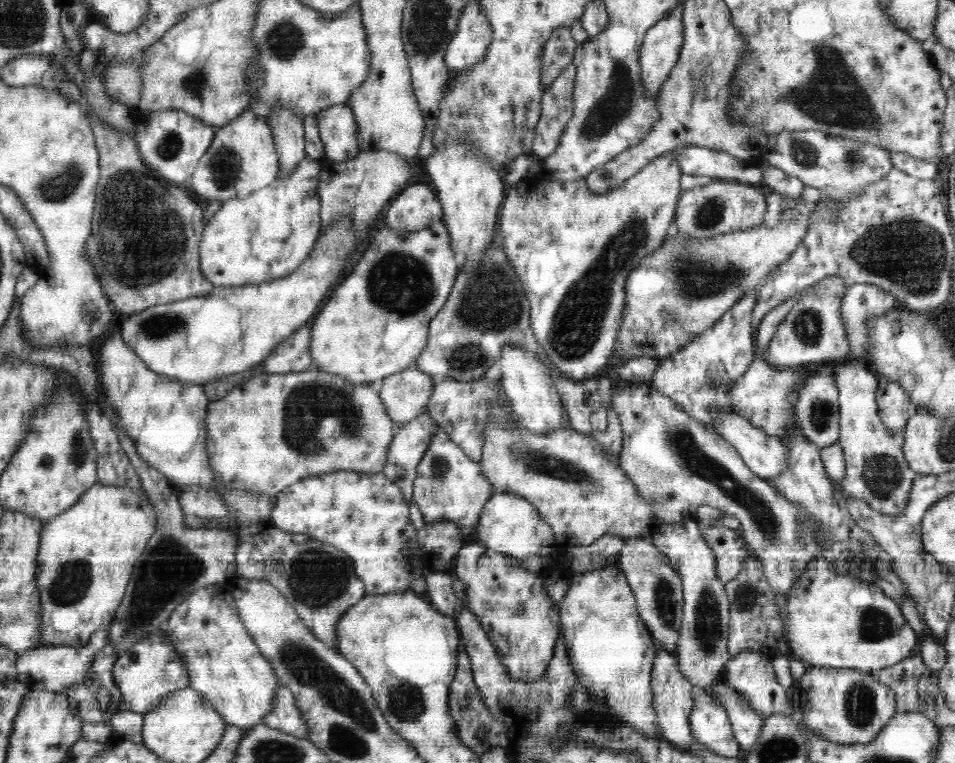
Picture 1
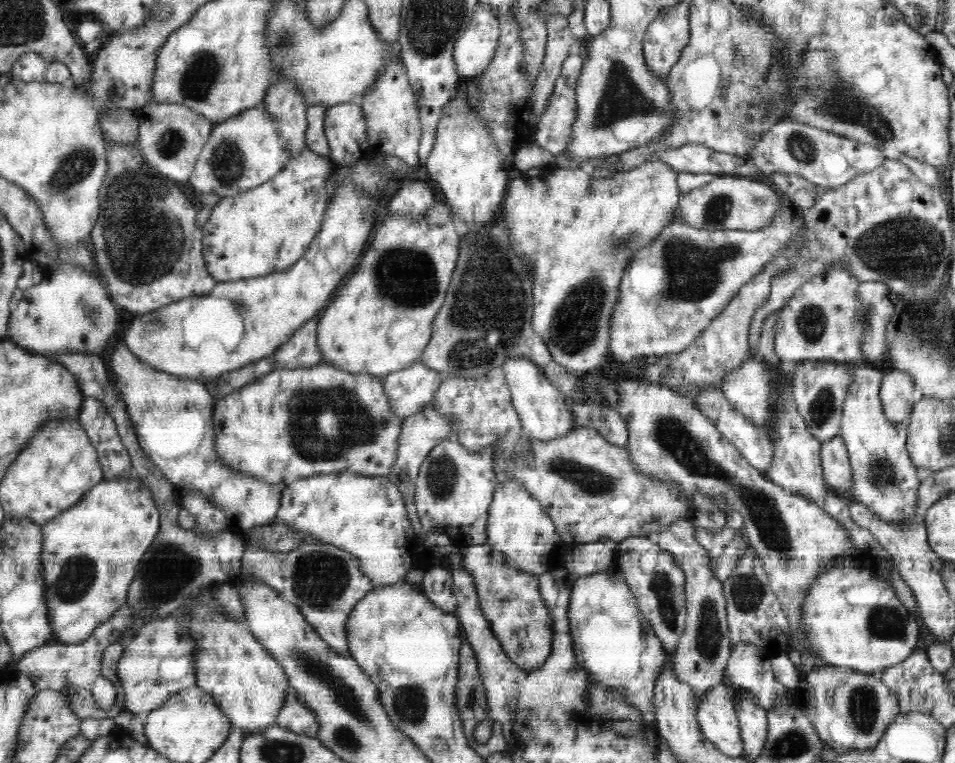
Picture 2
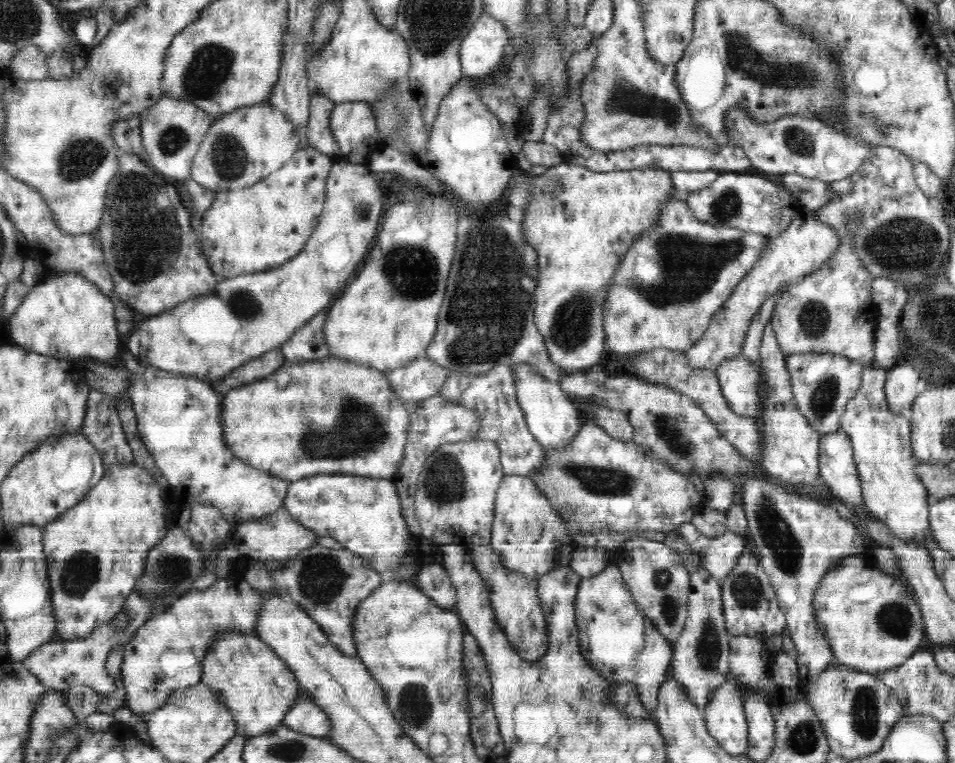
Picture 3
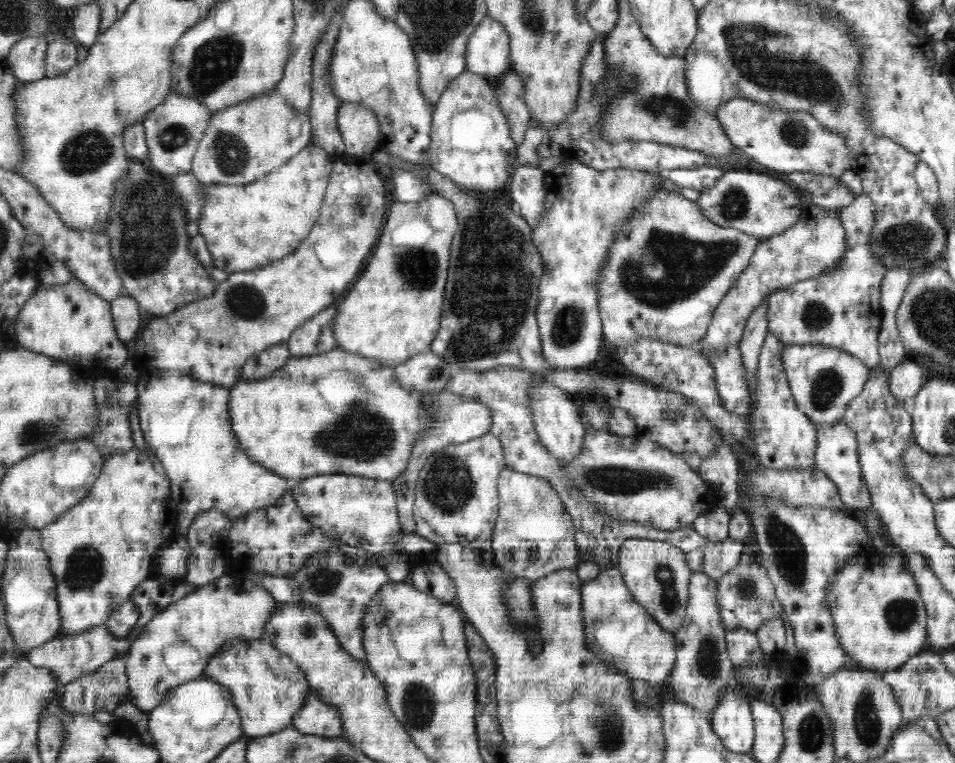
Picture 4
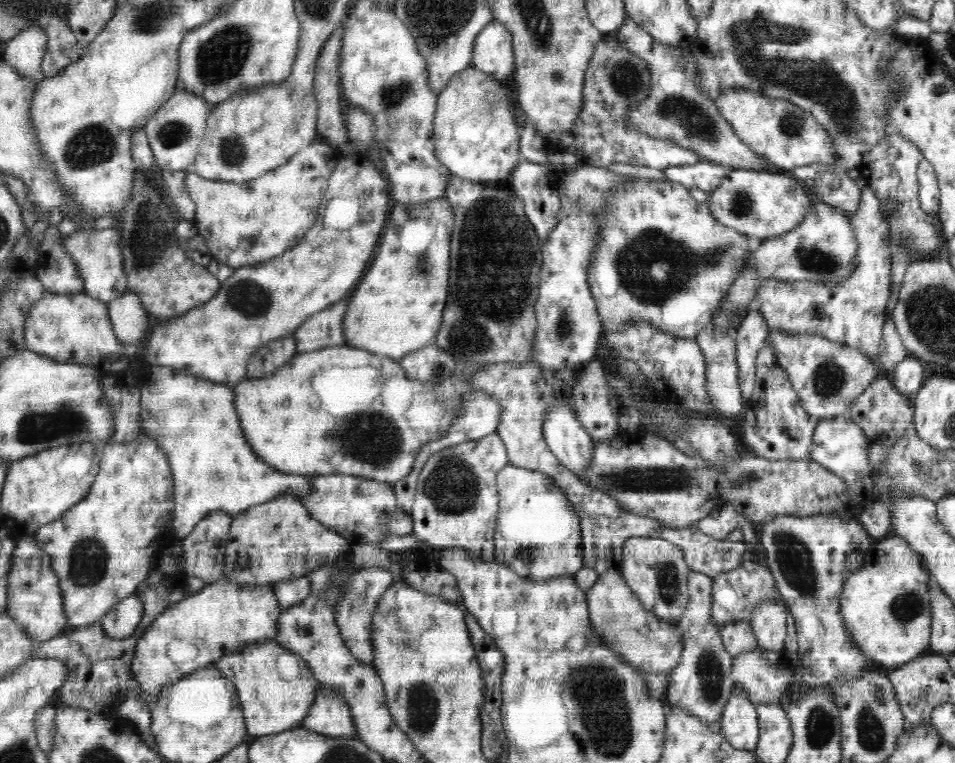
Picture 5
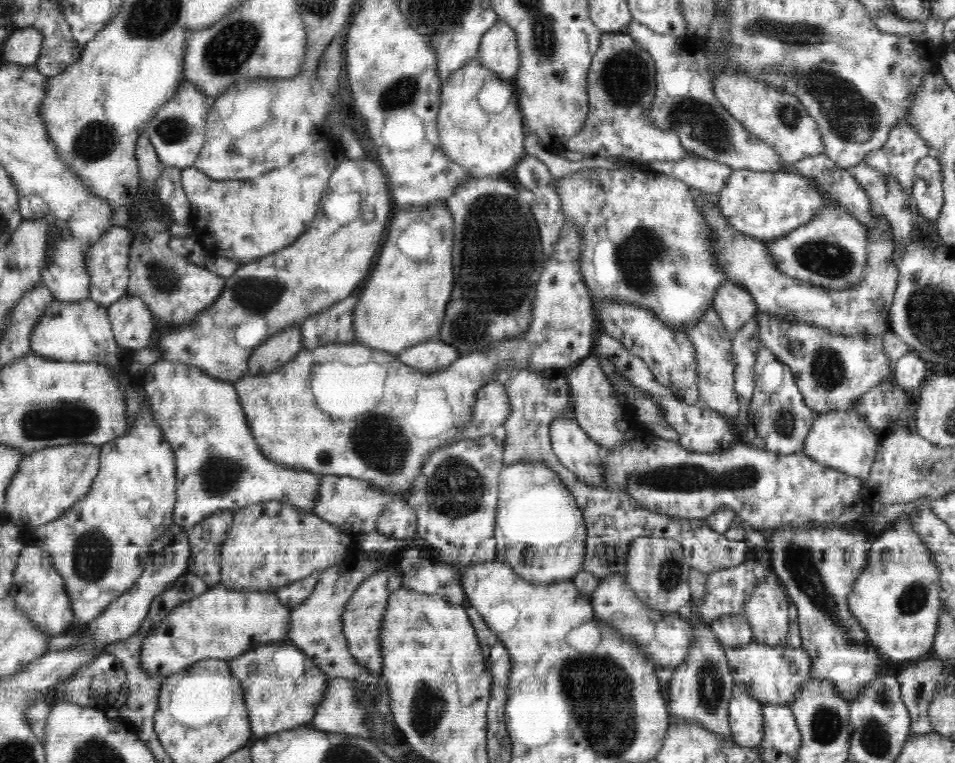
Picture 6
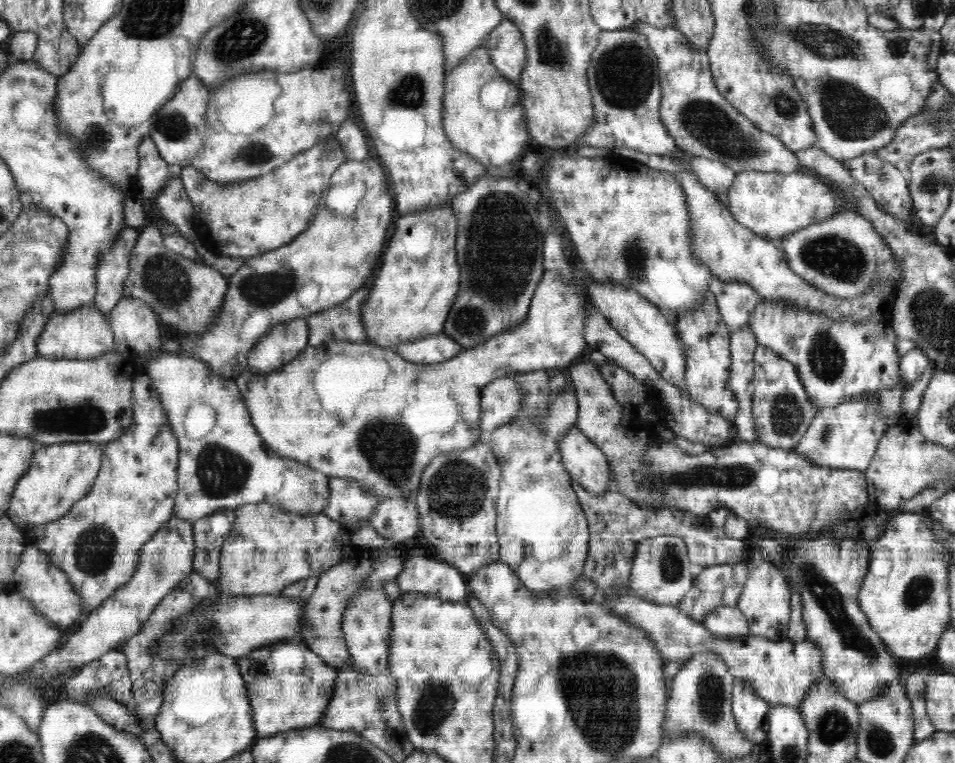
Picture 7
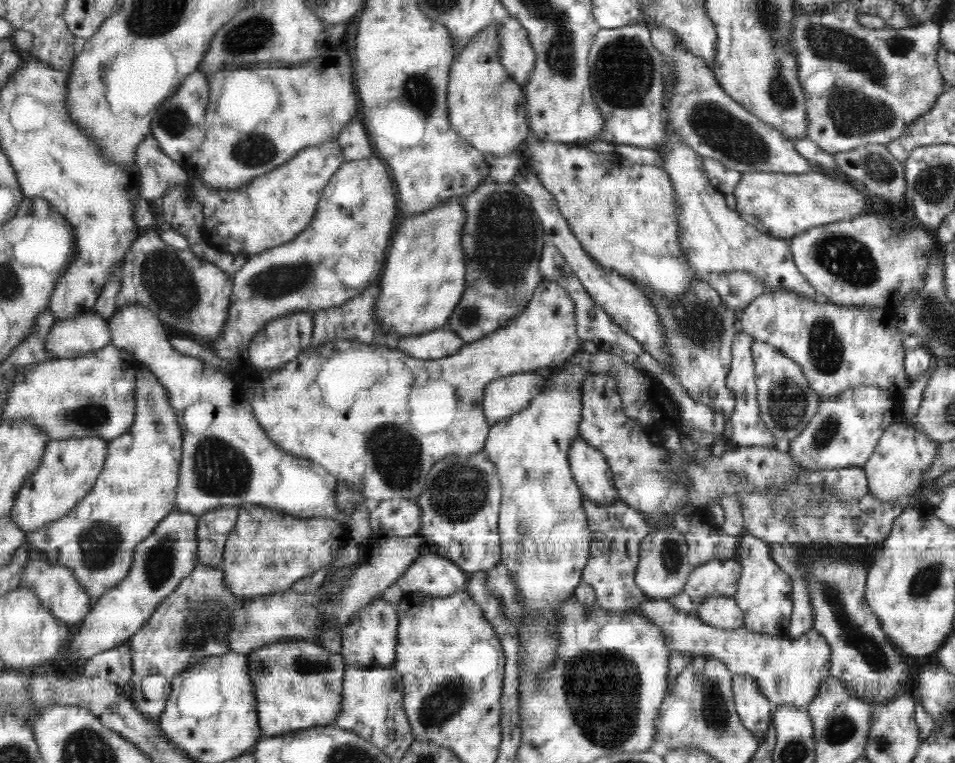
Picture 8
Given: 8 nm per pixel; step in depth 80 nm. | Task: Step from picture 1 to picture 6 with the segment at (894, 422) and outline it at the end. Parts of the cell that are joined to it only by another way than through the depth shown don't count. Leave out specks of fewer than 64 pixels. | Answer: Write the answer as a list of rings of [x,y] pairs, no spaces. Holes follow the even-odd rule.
[[[910,350],[894,363],[892,380],[909,394],[916,391],[929,376],[926,361],[914,351]]]

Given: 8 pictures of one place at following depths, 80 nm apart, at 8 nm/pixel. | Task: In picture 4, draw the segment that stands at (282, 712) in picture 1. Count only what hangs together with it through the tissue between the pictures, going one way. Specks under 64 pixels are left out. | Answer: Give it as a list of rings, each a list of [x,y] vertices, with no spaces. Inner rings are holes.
[[[310,690],[299,713],[292,717],[291,726],[303,734],[338,737],[342,730],[340,711],[321,701],[316,690]]]

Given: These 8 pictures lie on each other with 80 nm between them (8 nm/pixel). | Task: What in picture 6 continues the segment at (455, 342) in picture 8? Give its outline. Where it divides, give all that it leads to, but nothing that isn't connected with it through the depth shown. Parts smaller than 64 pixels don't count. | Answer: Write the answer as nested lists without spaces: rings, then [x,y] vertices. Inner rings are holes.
[[[438,338],[404,348],[399,355],[399,359],[406,366],[424,374],[432,374],[442,368],[448,368],[458,357],[459,352],[454,346],[448,346]]]

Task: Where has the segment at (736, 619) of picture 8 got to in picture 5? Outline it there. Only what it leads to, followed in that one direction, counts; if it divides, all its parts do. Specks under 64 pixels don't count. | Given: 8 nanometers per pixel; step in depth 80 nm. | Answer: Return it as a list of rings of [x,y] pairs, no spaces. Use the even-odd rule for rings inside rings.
[[[740,620],[736,623],[728,623],[719,626],[718,631],[720,631],[725,649],[732,657],[744,652],[752,652],[759,647],[750,622]]]

